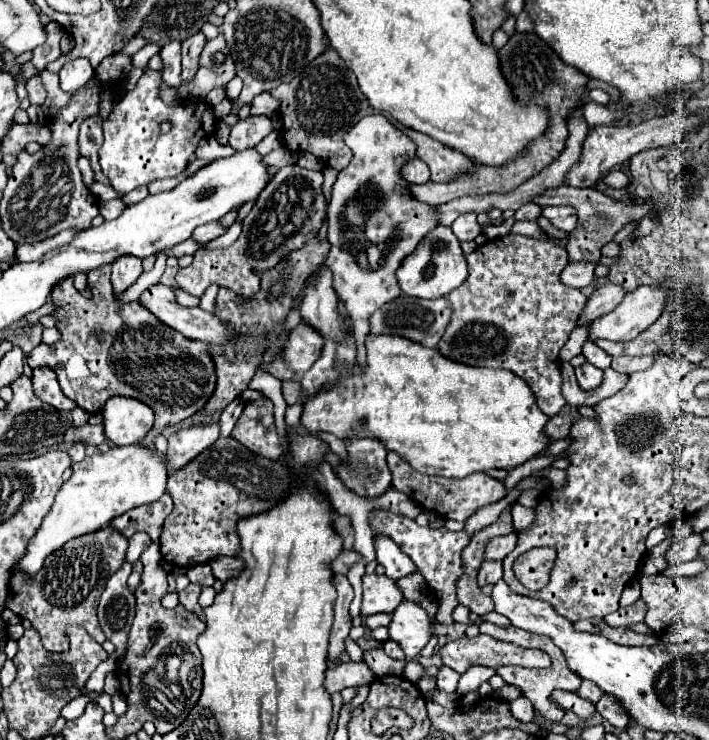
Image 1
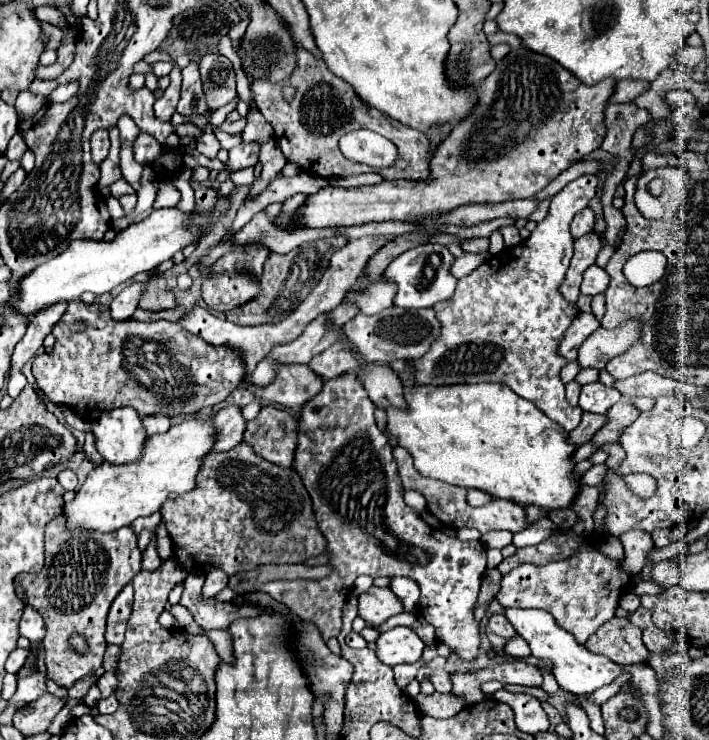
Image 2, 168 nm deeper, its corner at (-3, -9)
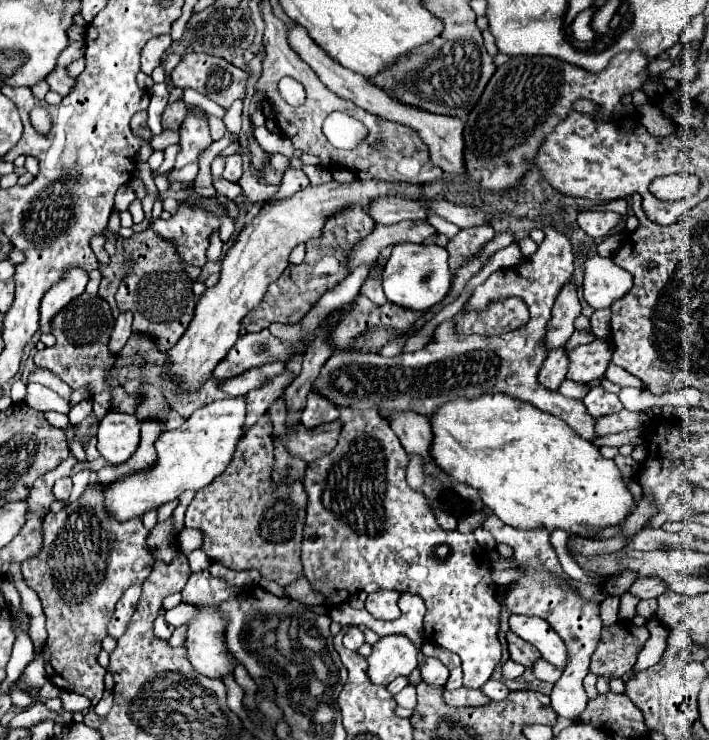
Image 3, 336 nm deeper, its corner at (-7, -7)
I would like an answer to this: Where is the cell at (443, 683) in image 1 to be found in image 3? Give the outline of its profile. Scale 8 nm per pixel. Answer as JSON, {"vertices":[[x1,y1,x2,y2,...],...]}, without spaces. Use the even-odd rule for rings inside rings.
{"vertices":[[428,657,426,663,420,667,420,671,422,671,422,679,424,679,428,685,434,685,434,687,444,687,444,685,446,685,448,669,446,669,446,665,442,665,438,659]]}

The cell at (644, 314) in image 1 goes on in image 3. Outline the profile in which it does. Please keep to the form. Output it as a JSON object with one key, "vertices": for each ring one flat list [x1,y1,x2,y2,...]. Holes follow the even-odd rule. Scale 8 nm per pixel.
{"vertices":[[594,339,592,343,580,345,568,351,570,367,568,379,576,383,588,383,592,379,602,379,604,371,612,361,612,351,606,345,606,339]]}

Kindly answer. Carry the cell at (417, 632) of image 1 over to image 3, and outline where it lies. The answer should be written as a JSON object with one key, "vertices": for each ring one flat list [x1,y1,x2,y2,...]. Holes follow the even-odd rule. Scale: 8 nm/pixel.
{"vertices":[[406,635,382,637,368,657,372,683,388,685,398,675,410,675,418,667,420,649]]}

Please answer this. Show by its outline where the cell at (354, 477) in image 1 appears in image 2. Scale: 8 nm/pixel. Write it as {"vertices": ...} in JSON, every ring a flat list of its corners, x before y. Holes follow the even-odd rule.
{"vertices":[[340,375,328,379,324,389,304,405,300,413,298,449,294,469,300,473,304,487,312,497,316,525,326,537,326,555,332,573,318,581,268,581,258,591,290,607,292,615,318,625,324,639,338,637,342,627,342,607,358,575,370,577,410,577,420,587,420,613,434,625,436,641,444,643,462,661,478,657,480,623,474,619,474,607,480,593,482,575,486,571,486,549,480,541,460,541,456,535,446,535,430,527,420,515,402,499,402,483,398,477,392,447,386,435,378,429,374,419,374,405,366,389,354,375]]}

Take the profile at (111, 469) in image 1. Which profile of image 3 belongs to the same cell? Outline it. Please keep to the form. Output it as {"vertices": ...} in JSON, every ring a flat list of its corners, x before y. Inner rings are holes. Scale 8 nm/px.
{"vertices":[[234,397,204,405,202,409,194,411,182,423,182,427,162,431,154,443,158,459,152,467,134,471,132,475,116,479,104,487,104,511,116,517,116,521,130,521,176,499,186,489,192,491,204,489,230,463,236,443,244,435,242,431,244,415,246,415,244,397]]}

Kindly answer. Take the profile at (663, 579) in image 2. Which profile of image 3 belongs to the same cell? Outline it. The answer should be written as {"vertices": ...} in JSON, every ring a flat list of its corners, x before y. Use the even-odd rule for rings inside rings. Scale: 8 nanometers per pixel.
{"vertices":[[652,575,652,577,638,577,638,579,632,583,632,587,630,587,630,591,636,593,636,597,640,597,640,599,660,597,666,589,668,589,668,585,666,585,662,579,654,577,654,575]]}

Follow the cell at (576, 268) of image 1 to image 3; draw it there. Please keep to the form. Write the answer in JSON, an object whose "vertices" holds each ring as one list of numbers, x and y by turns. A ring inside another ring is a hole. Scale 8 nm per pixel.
{"vertices":[[588,257,584,265,584,299,590,307,610,307,616,297,620,299,632,287,632,275,612,263,610,257]]}

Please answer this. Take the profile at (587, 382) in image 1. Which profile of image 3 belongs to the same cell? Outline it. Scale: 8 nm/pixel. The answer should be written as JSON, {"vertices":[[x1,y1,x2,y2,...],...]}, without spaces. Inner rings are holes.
{"vertices":[[594,387,586,393,586,397,582,399,582,403,586,405,588,413,594,417,604,417,604,415,612,415,618,413,622,409,622,403,618,399,616,393,608,393,602,387]]}

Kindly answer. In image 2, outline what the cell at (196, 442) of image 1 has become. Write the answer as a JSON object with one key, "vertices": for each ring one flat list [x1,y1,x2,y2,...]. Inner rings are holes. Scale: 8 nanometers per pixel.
{"vertices":[[226,403,214,417,216,427,220,429,220,435,216,439,214,449,218,451,228,451,232,447,236,447,242,441,244,429,246,429,246,421,242,419,242,409,234,403]]}

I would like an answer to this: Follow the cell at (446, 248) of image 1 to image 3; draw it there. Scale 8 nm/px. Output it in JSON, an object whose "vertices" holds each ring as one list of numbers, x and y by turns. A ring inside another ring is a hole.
{"vertices":[[398,243,392,249,392,255,382,275,382,287,388,301,412,311,424,311,442,301,450,285,452,285,452,271,448,267,448,253,444,251,444,247,436,245,426,247,416,243]]}

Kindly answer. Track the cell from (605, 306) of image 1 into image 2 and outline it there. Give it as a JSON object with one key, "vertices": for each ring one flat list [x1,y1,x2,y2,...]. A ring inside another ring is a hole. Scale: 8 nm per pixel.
{"vertices":[[578,313,572,321,572,325,566,329,562,341,560,341,560,349,558,353,570,363,576,361,576,353,578,347,600,327,600,323,596,321,596,317,592,313]]}

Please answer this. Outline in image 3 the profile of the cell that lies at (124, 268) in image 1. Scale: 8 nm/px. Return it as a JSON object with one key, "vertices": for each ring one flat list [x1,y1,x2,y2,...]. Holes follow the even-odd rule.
{"vertices":[[124,311,118,315,114,331,112,331,112,339,110,339,110,351,122,351,122,347,126,345,128,337,132,333,132,311]]}

